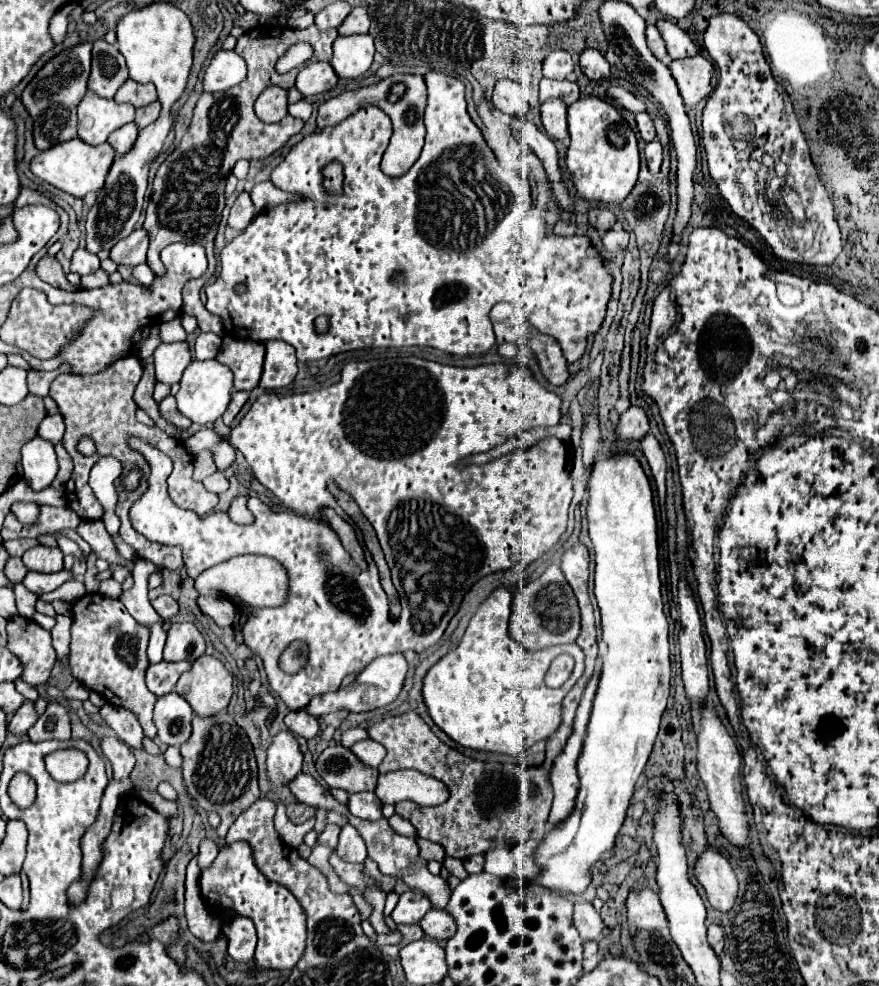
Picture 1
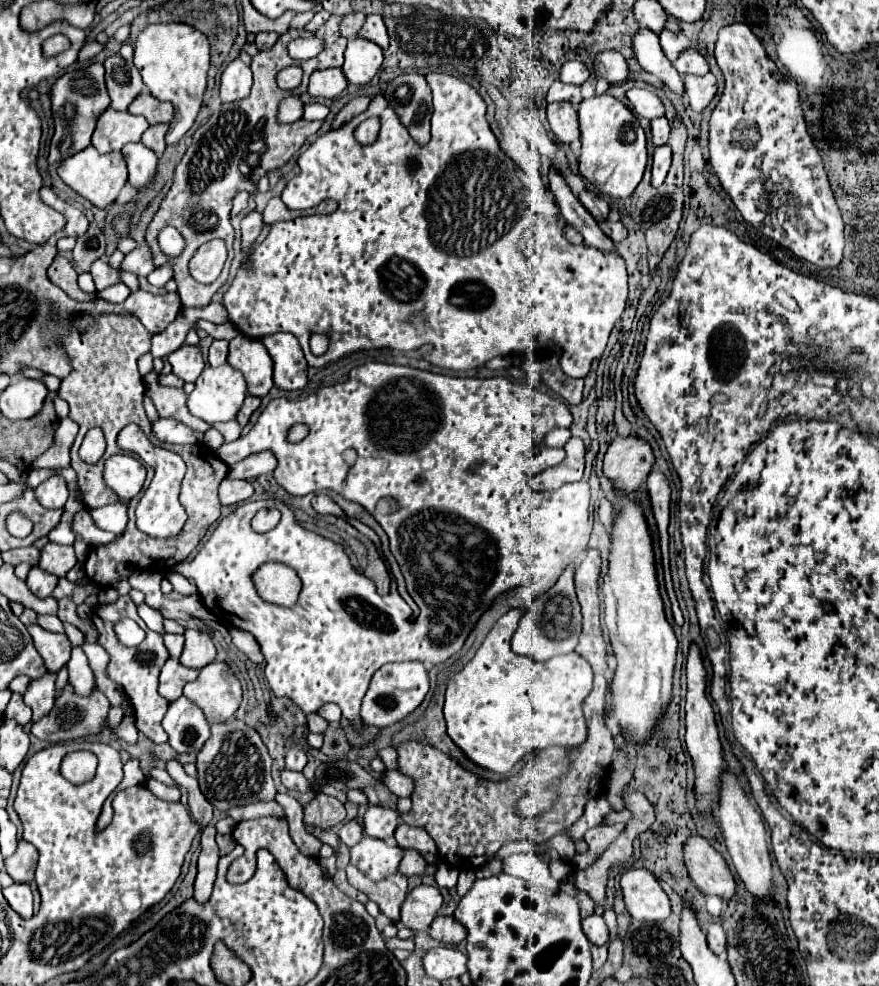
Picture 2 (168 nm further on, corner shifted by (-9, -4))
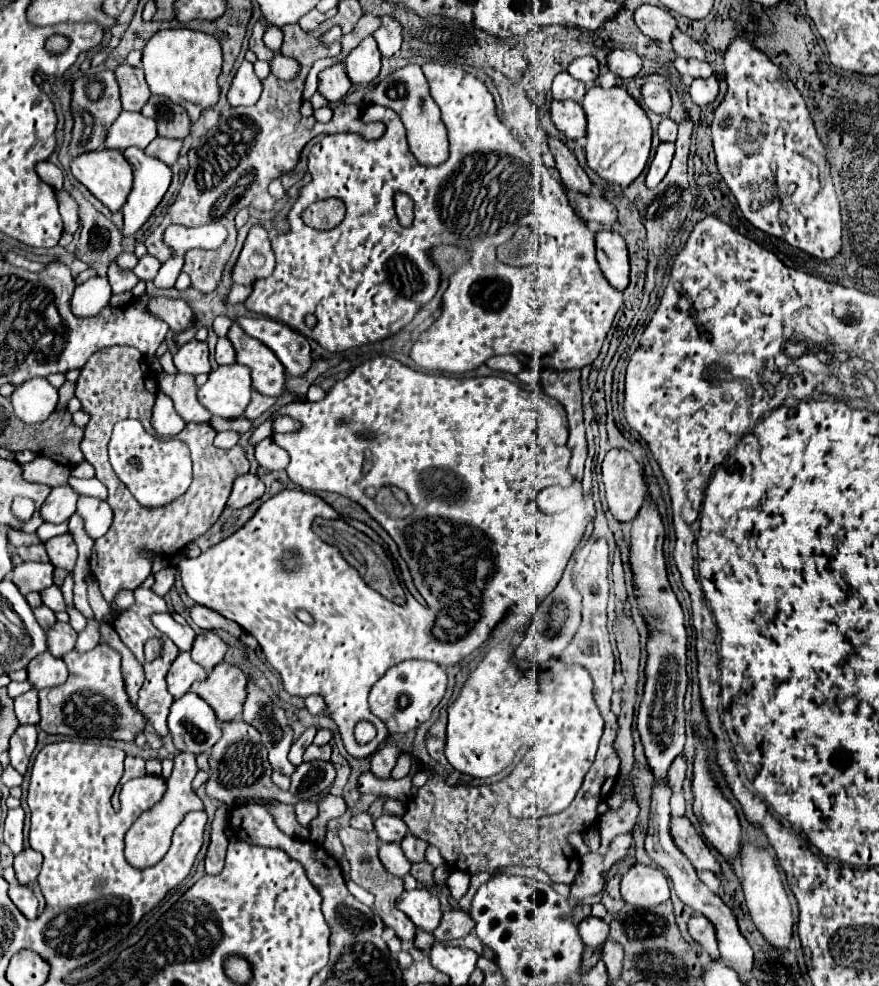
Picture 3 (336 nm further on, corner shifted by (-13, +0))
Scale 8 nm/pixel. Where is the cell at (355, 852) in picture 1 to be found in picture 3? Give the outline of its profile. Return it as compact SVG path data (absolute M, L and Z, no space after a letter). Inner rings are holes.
M379 842L379 860L381 860L381 864L385 866L385 870L389 874L399 876L399 878L403 878L411 868L411 862L405 858L399 844Z

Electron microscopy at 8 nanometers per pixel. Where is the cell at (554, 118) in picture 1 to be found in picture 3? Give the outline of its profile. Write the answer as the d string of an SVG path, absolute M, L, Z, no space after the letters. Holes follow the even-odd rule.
M553 100L551 102L551 120L555 128L565 134L569 140L579 140L585 136L585 112L579 102L573 100Z

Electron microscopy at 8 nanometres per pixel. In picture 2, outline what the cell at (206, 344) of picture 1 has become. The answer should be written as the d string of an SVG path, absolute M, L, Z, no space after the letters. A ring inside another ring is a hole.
M213 340L211 348L209 348L209 364L211 366L221 366L227 364L227 340Z

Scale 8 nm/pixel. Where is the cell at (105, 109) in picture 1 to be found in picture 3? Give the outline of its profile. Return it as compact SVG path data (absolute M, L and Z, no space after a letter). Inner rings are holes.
M121 112L117 120L107 130L107 140L103 148L125 150L129 146L147 148L147 144L157 136L157 124L139 112Z

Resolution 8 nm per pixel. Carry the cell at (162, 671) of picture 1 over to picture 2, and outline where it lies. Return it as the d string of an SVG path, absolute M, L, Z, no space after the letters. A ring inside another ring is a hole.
M169 658L159 676L159 694L169 702L175 702L183 694L183 686L199 676L197 670L185 668L179 660Z

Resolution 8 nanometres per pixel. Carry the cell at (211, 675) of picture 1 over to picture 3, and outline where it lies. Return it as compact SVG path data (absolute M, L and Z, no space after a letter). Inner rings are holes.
M227 662L217 664L209 676L191 686L191 692L201 696L217 714L219 722L233 720L247 698L247 674Z

